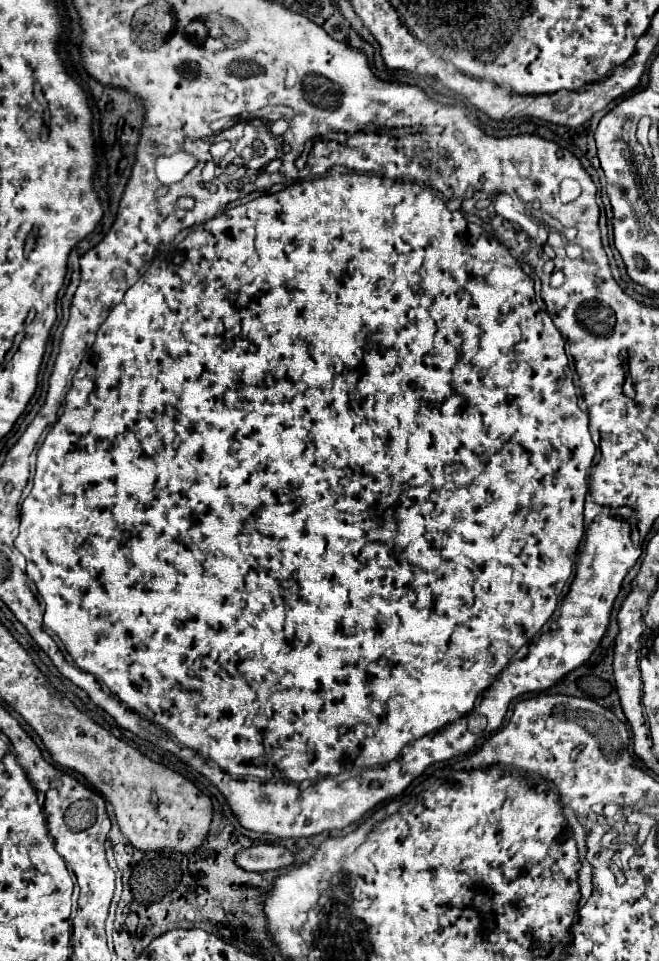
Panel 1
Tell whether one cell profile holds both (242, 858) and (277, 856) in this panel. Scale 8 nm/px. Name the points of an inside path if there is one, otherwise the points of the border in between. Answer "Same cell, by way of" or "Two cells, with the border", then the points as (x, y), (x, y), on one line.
Same cell, by way of (259, 863)

